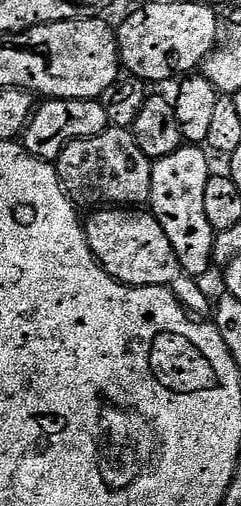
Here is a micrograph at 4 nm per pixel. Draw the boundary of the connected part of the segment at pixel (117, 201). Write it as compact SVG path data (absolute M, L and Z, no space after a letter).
M113 126L98 133L98 137L70 141L54 161L68 198L76 205L85 203L88 209L97 205L147 204L152 198L152 165L153 160L138 149L131 130Z

